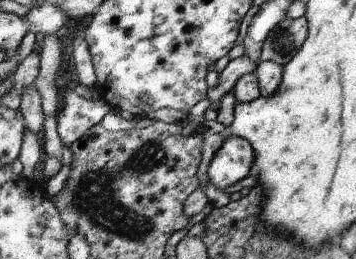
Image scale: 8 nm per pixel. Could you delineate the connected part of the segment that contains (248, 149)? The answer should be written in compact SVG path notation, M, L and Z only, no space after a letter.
M228 136L208 165L207 179L230 195L242 188L251 189L257 184L257 175L251 171L254 161L256 153L249 140Z

